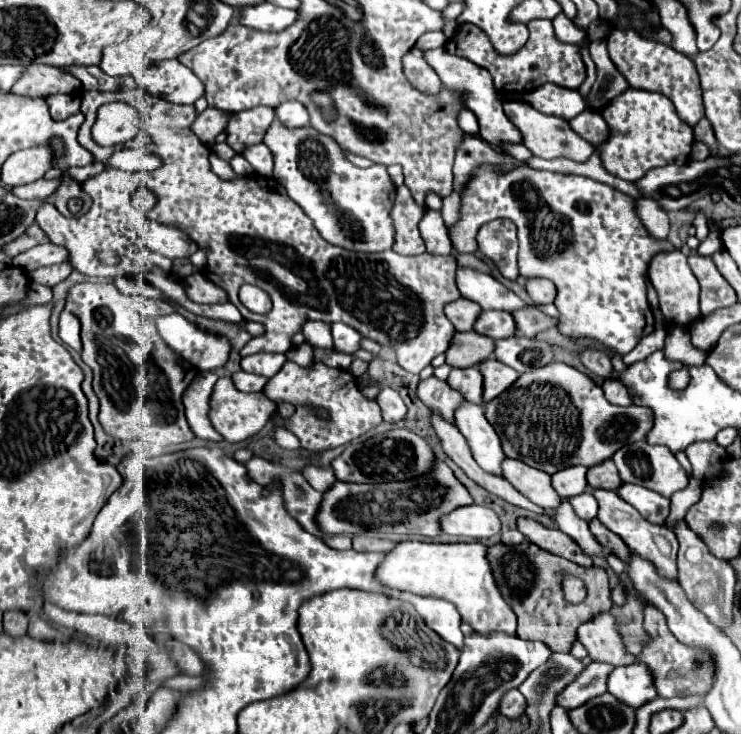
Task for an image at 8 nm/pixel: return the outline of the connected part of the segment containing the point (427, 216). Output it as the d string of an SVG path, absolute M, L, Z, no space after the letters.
M431 208L425 210L419 222L419 232L421 232L421 238L425 240L429 254L437 254L437 256L451 254L451 242L449 242L447 228L439 210L431 210Z

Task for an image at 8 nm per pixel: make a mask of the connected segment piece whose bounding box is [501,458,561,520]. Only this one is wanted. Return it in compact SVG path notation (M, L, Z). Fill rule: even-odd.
M505 460L503 464L503 476L533 504L537 504L539 508L545 510L545 514L553 520L555 518L555 510L561 504L561 498L557 496L557 492L553 490L551 482L549 482L549 474L527 466L525 462L517 462L517 460Z

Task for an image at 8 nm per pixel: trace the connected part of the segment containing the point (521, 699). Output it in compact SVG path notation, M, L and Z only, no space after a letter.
M509 690L503 698L501 698L501 704L499 704L499 712L507 718L519 718L523 716L527 708L527 700L525 696L519 692L519 690Z

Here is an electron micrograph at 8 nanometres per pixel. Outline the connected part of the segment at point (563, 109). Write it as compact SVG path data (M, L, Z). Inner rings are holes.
M543 84L526 92L523 100L547 115L572 119L586 109L586 102L577 90L561 88L557 84Z

